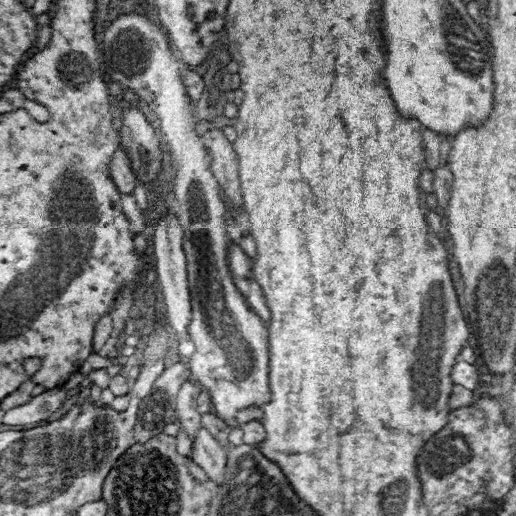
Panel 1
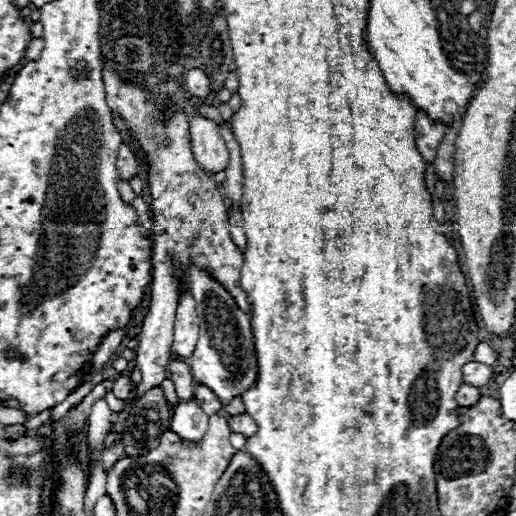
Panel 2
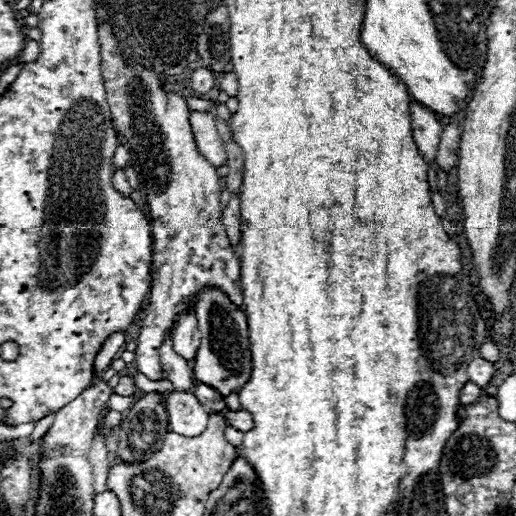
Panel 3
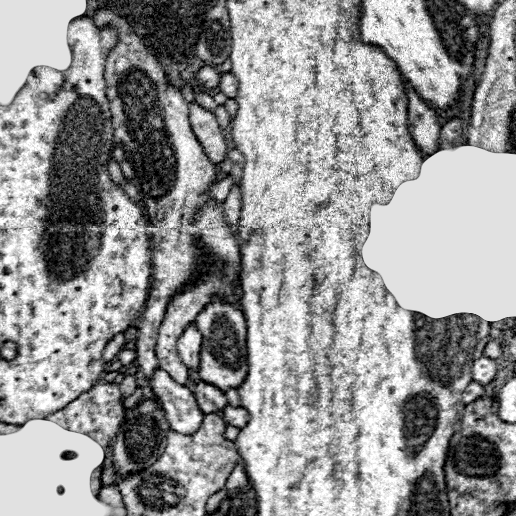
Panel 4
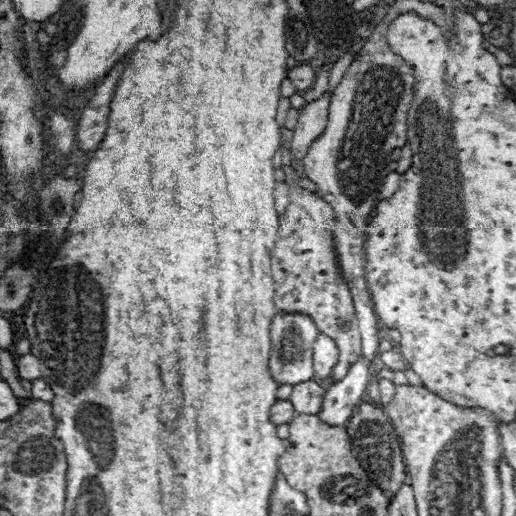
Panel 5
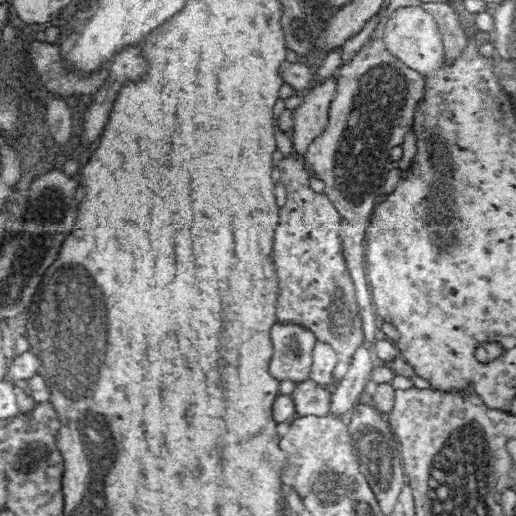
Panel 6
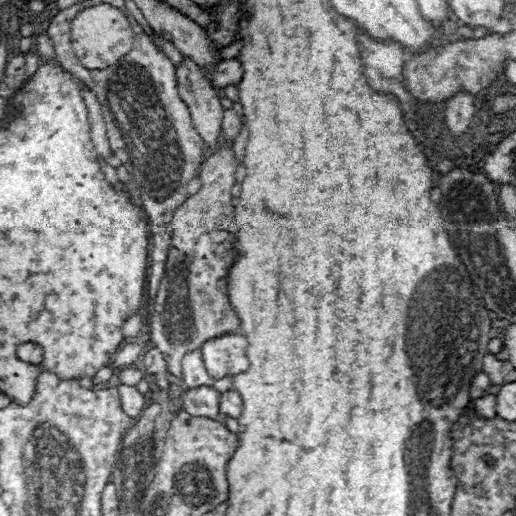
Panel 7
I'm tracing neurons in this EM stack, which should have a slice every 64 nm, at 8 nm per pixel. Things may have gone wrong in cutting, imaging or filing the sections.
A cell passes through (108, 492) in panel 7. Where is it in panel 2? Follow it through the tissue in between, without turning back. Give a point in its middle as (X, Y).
(104, 513)

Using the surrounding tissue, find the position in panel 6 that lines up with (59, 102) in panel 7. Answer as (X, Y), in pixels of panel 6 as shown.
(456, 102)

